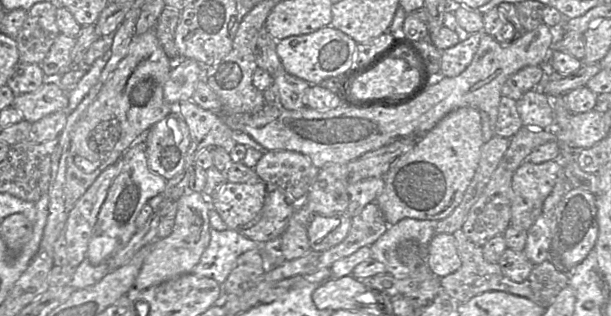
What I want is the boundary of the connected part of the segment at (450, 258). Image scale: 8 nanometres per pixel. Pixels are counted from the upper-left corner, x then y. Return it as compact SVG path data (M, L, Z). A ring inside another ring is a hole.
M436 234L428 247L427 265L437 277L445 277L461 267L461 259L453 234Z

